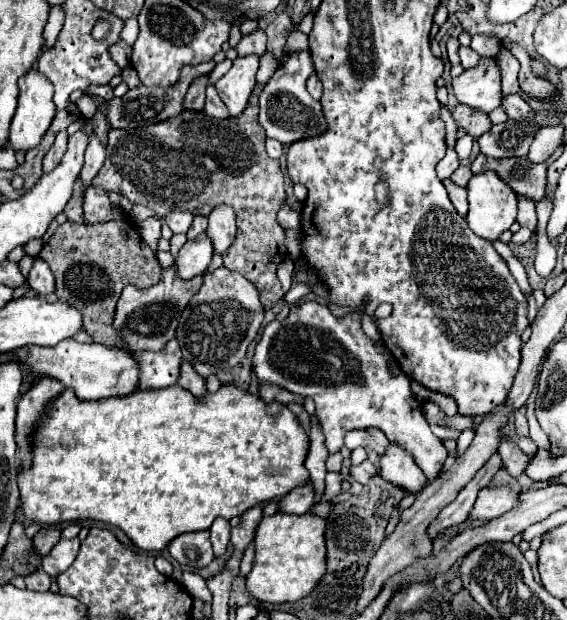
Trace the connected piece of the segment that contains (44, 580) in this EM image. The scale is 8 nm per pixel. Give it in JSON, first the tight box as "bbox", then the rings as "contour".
{"bbox":[24,568,50,592],"contour":[[[38,568],[36,572],[32,572],[32,574],[28,574],[26,578],[24,578],[24,582],[26,582],[26,588],[28,590],[36,590],[36,592],[46,592],[48,588],[50,588],[50,576],[42,570],[42,568]]]}

